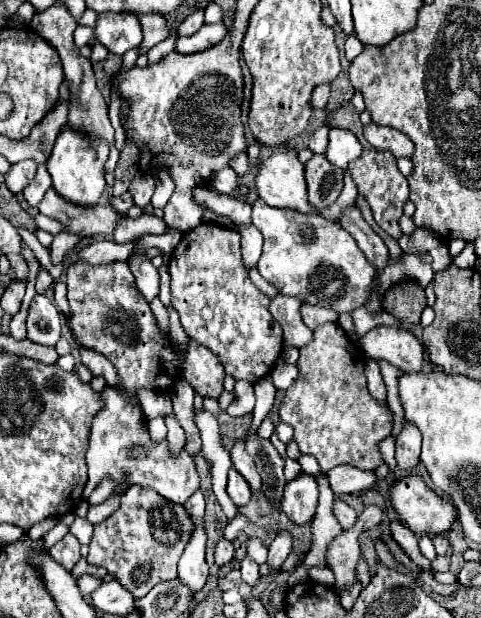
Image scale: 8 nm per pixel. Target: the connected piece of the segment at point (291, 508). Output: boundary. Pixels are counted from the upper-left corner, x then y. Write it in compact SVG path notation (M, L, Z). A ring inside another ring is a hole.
M300 474L296 480L288 482L284 488L282 510L296 524L304 526L314 518L318 506L318 486L308 474Z

